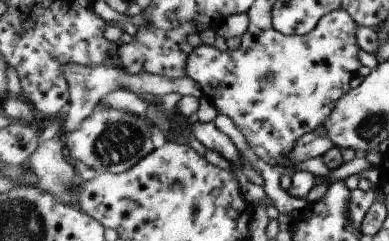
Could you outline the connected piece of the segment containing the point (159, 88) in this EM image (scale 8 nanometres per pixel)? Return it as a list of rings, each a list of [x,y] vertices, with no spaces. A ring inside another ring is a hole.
[[[67,63],[63,67],[63,75],[69,83],[69,95],[70,103],[69,111],[65,114],[63,119],[62,134],[68,134],[75,129],[79,129],[79,125],[87,119],[94,111],[101,99],[109,93],[117,90],[129,90],[137,95],[151,95],[162,96],[167,93],[179,93],[181,96],[195,96],[197,99],[201,98],[204,93],[202,91],[199,81],[195,81],[192,77],[185,77],[185,79],[167,79],[167,77],[161,77],[161,75],[151,75],[151,73],[139,73],[139,75],[131,75],[127,73],[124,67],[113,65],[97,65],[97,67],[85,67],[85,65],[79,65],[79,63]]]

